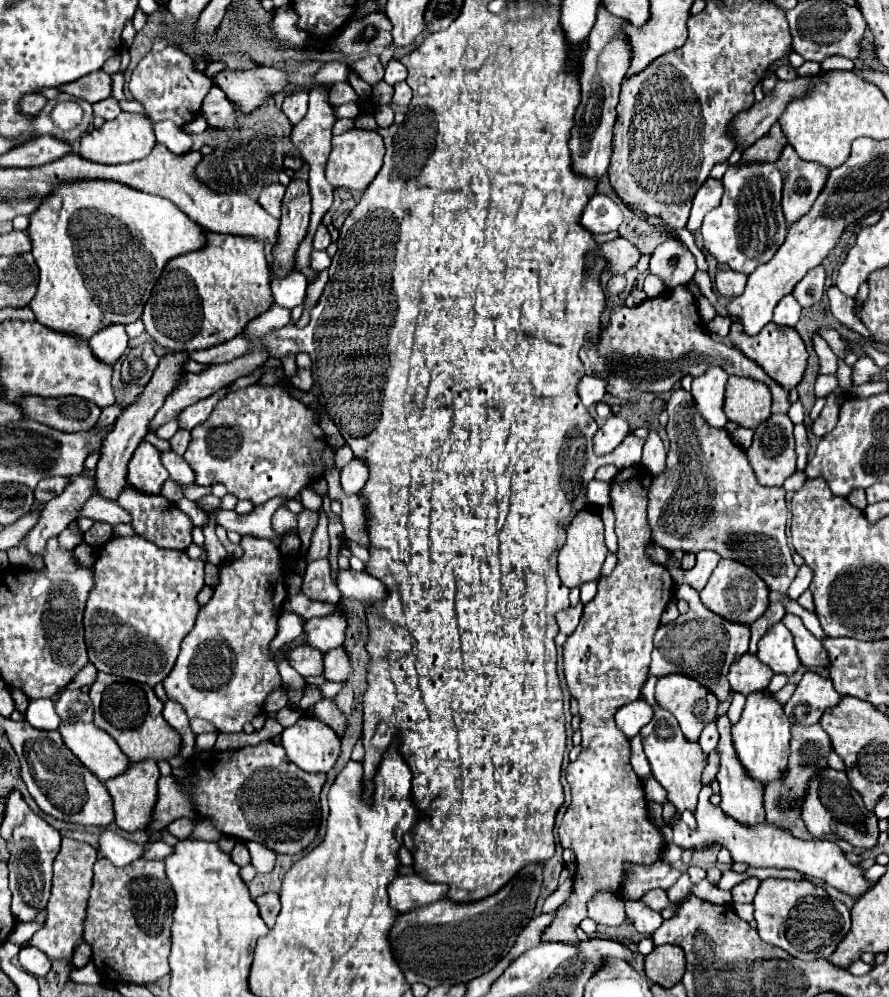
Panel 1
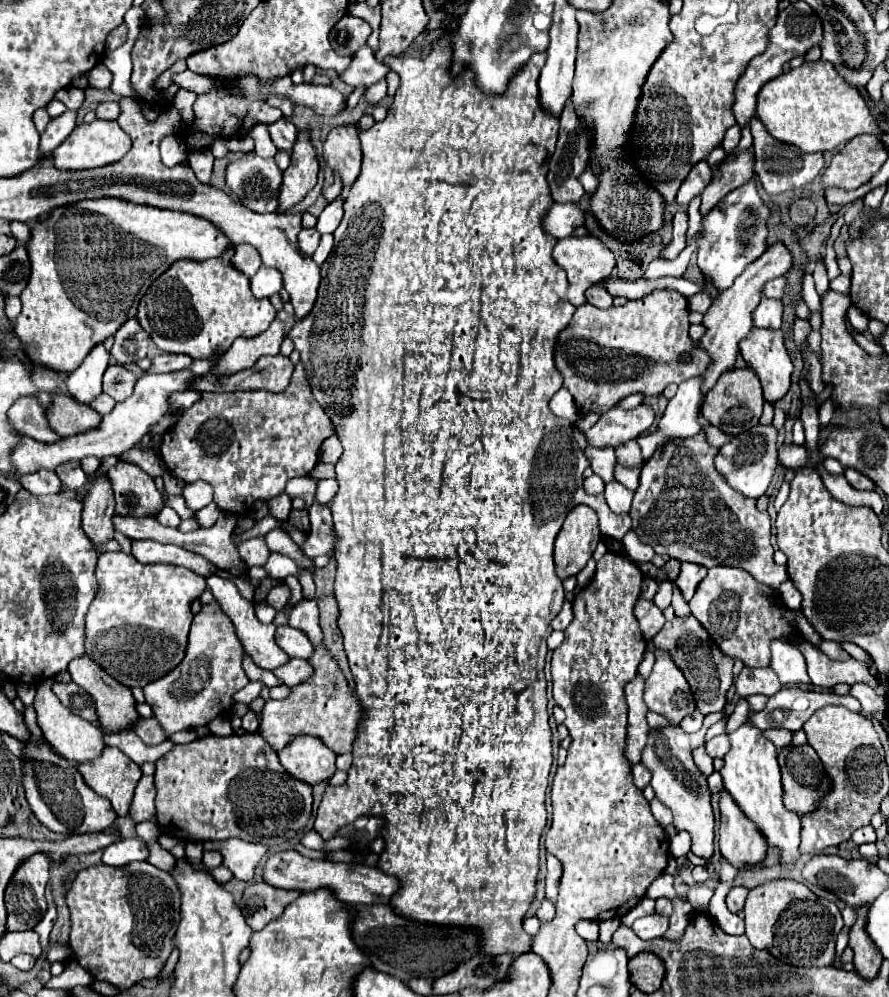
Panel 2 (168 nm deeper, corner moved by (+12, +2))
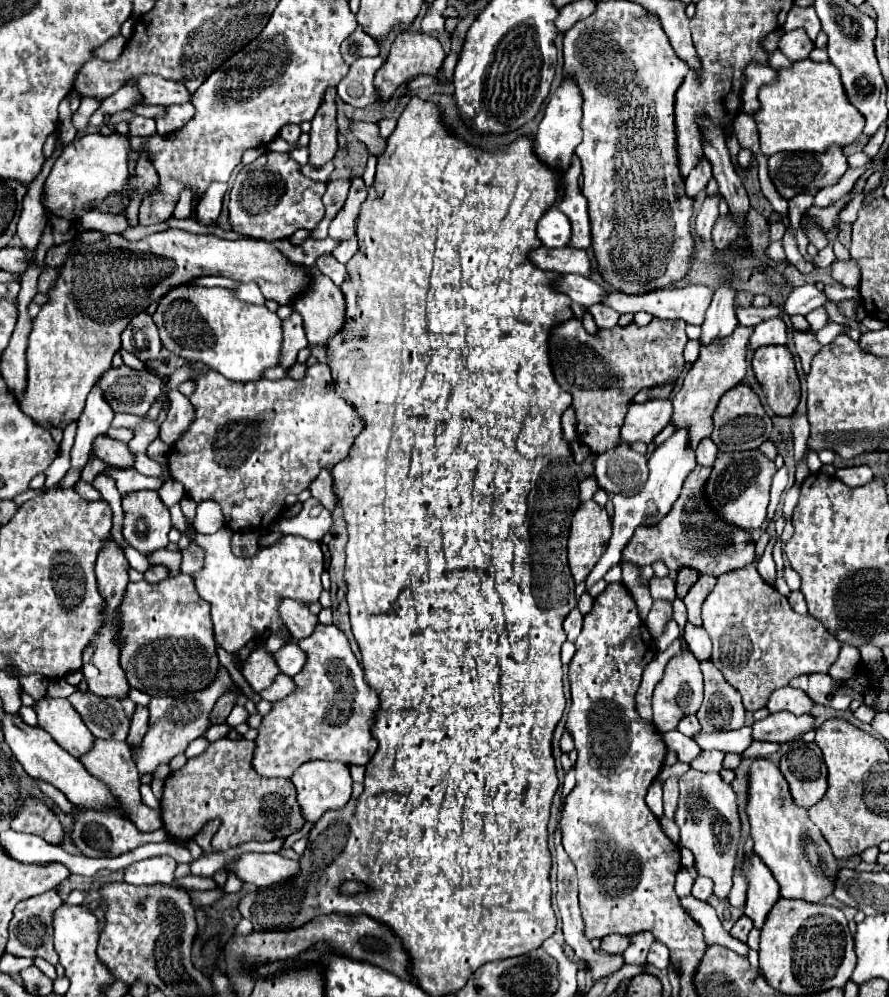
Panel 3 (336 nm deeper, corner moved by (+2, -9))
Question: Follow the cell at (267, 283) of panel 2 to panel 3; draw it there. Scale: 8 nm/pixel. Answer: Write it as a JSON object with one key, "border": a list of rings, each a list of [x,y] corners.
{"border":[[[242,283],[234,291],[236,291],[236,297],[244,303],[254,303],[254,305],[264,305],[266,303],[262,291],[258,291],[258,283]]]}

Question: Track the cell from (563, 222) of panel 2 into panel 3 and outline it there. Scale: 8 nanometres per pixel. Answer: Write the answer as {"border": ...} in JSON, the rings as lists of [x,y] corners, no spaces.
{"border":[[[548,211],[538,223],[538,237],[546,247],[566,247],[570,243],[570,221],[560,211]]]}

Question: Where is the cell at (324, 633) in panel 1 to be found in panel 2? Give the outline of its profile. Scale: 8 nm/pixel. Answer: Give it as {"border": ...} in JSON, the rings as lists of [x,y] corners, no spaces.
{"border":[[[292,626],[276,628],[276,644],[290,658],[308,658],[308,656],[312,656],[312,642],[304,636],[304,632],[300,632]]]}

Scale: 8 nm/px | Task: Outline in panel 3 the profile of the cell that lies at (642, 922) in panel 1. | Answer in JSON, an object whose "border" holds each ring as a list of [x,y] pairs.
{"border":[[[658,941],[652,943],[652,947],[648,951],[648,963],[656,965],[658,969],[666,969],[668,967],[668,963],[670,963],[670,951],[666,951],[664,943],[658,943]]]}

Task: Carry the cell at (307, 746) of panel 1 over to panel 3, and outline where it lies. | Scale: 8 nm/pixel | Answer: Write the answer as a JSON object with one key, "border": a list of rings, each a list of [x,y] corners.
{"border":[[[310,761],[298,767],[292,775],[292,783],[298,793],[298,803],[302,807],[304,819],[316,823],[328,809],[342,809],[352,793],[352,777],[346,765],[334,761]]]}

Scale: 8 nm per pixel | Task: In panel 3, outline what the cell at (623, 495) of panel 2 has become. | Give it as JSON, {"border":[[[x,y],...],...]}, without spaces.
{"border":[[[680,427],[678,431],[674,431],[674,435],[670,439],[666,439],[662,445],[658,445],[650,457],[648,457],[648,467],[650,467],[650,477],[648,477],[648,483],[646,487],[638,493],[638,495],[632,495],[632,497],[624,497],[624,495],[617,494],[612,503],[614,503],[614,517],[612,517],[612,527],[614,527],[614,533],[608,541],[608,547],[606,547],[606,553],[602,555],[602,559],[596,563],[596,567],[592,569],[592,573],[588,575],[586,579],[586,591],[598,583],[604,573],[616,565],[620,561],[620,553],[622,553],[622,547],[632,539],[634,535],[634,529],[638,525],[656,525],[672,507],[672,503],[678,499],[680,495],[680,489],[682,489],[682,483],[684,479],[688,477],[688,473],[696,467],[696,453],[694,449],[690,447],[690,441],[688,441],[688,435],[686,435],[686,427]]]}

